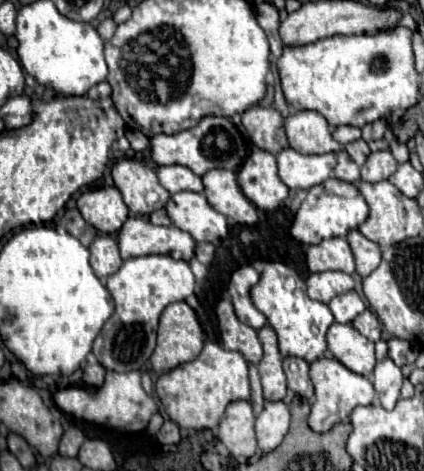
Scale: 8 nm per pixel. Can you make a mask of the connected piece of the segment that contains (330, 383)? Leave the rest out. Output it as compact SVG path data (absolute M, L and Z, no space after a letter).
M324 356L324 358L314 360L310 364L310 380L314 384L316 398L314 398L314 404L312 404L312 410L310 410L308 426L314 432L328 432L334 424L346 420L350 416L350 412L354 410L354 406L368 406L376 398L372 382L366 376L348 370L336 358L326 358Z

